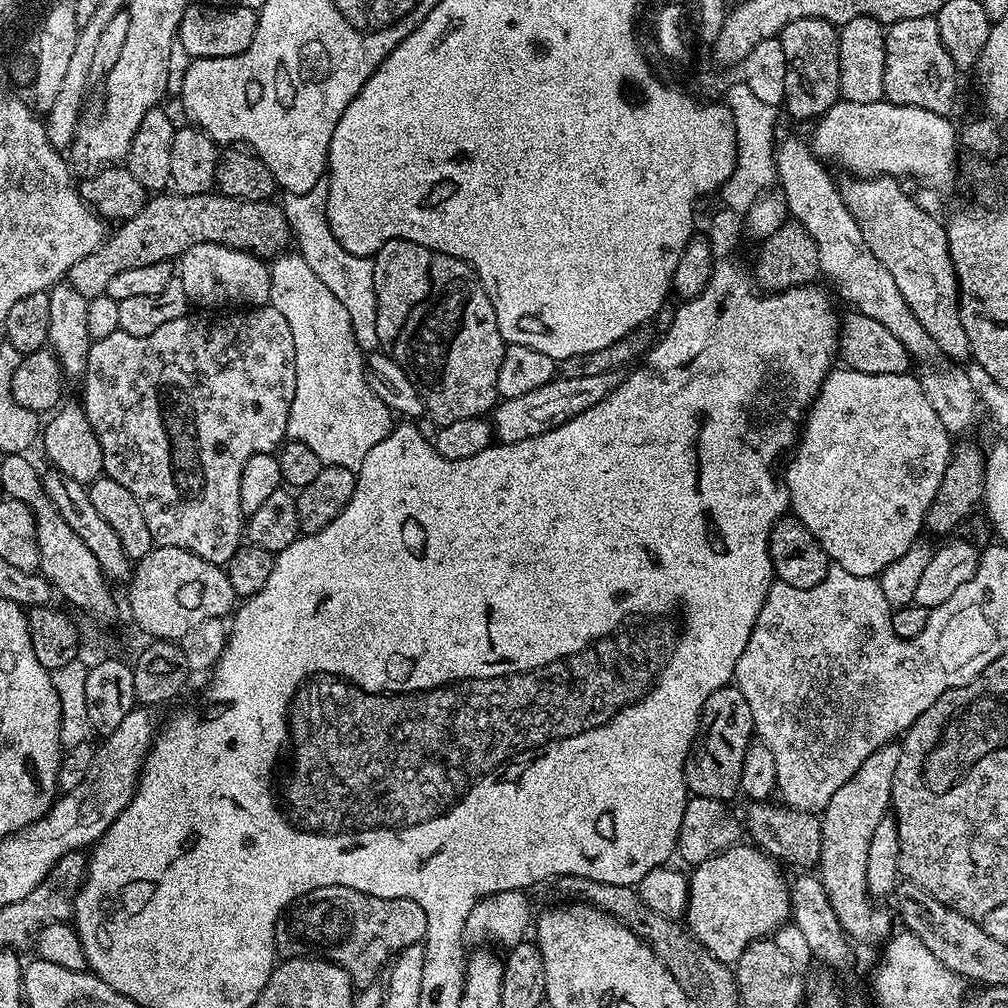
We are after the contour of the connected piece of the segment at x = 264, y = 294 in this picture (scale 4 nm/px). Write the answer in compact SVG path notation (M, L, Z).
M195 244L178 260L178 279L189 301L200 310L247 310L267 305L272 285L271 267L261 257L221 244Z

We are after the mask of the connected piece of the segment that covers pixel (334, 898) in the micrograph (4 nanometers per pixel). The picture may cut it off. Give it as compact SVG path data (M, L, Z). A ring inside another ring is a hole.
M322 886L294 901L276 923L276 951L288 958L319 954L344 968L353 985L372 986L384 963L386 968L393 957L405 948L419 945L429 932L426 910L422 910L418 902L410 902L410 898L374 898L370 894L362 894L362 890L350 890L350 886Z

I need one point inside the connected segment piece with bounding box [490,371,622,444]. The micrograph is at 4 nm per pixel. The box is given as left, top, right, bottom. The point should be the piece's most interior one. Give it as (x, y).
(514, 420)

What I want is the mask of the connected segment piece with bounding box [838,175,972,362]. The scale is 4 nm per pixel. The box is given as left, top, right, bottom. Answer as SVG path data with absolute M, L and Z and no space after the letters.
M870 176L867 178L844 178L838 187L842 202L854 214L866 246L874 253L874 258L890 270L902 298L914 310L914 318L922 322L922 327L934 342L938 342L940 353L953 362L964 362L971 357L970 342L966 330L962 330L960 313L960 291L952 259L948 253L948 230L924 208L919 208L900 189L901 181L894 176Z

